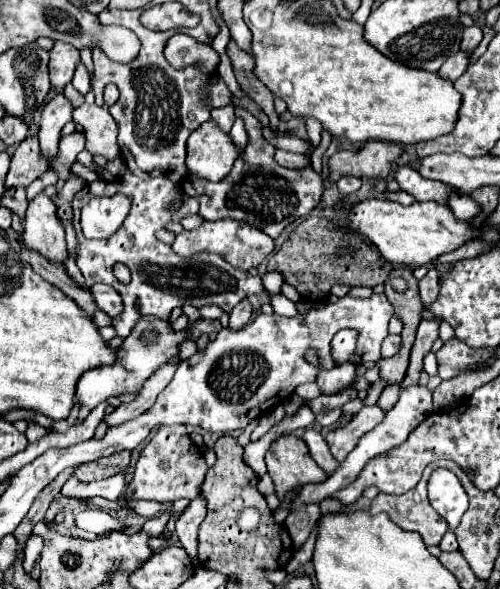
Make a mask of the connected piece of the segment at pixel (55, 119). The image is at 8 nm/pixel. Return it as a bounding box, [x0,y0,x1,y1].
[40,95,72,163]

